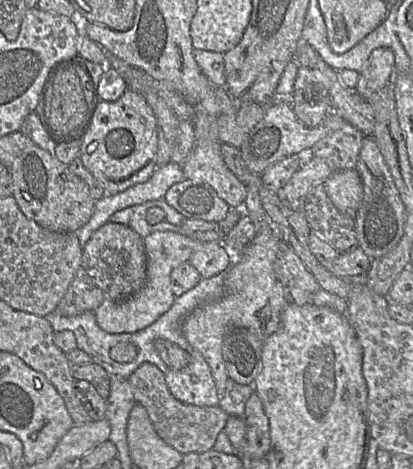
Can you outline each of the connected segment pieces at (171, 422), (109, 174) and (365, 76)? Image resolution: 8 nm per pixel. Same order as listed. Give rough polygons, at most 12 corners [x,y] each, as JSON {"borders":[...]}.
{"borders":[[[145,362],[128,378],[157,435],[180,452],[213,448],[228,418],[177,400]],[[137,92],[102,101],[78,158],[115,195],[156,170],[155,116]],[[372,51],[359,73],[357,93],[367,100],[392,84],[395,55]]]}

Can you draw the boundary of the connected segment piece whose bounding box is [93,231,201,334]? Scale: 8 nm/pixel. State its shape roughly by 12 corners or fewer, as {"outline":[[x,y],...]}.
{"outline":[[172,231],[143,239],[140,291],[93,311],[107,333],[133,333],[173,304],[170,274],[199,241]]}

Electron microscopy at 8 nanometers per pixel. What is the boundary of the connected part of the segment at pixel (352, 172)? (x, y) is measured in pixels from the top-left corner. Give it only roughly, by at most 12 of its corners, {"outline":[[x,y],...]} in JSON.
{"outline":[[355,169],[335,171],[324,188],[340,212],[356,217],[363,183]]}

